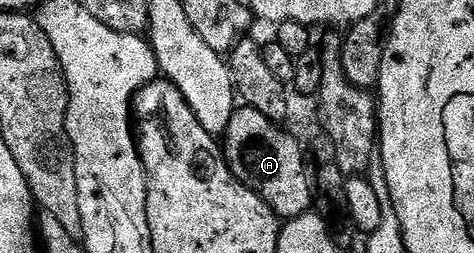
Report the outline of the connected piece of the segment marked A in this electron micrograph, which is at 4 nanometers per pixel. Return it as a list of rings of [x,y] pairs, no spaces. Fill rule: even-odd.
[[[238,107],[235,108],[224,134],[224,152],[232,175],[236,175],[240,183],[256,191],[256,195],[260,195],[260,199],[264,199],[264,203],[272,207],[279,219],[299,217],[311,212],[313,205],[310,204],[314,201],[315,193],[303,146],[295,134],[294,138],[292,134],[285,133],[284,129],[269,121],[258,110]]]

